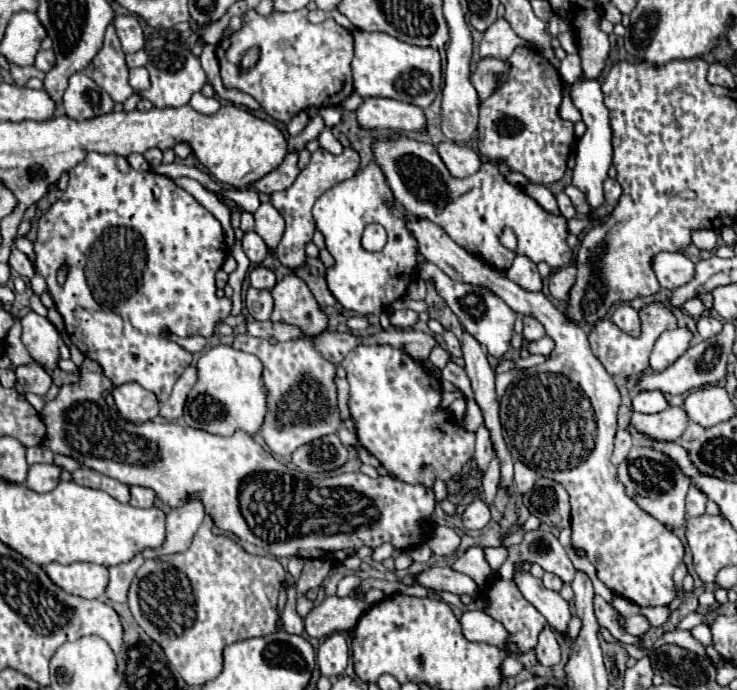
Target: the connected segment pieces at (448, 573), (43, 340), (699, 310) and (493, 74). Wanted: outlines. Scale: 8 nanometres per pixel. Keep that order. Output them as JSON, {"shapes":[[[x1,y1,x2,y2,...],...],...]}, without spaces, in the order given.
{"shapes":[[[428,567,418,573,416,581,422,587,430,587,436,591,450,591,456,595,474,595,478,591,478,585,470,577,456,573,450,567]],[[28,311,22,317,22,343,30,357,44,367,56,367,58,363,58,331,42,315]],[[694,297,694,299,688,299,688,301,684,303,684,311,686,311,688,315,692,315,692,317,700,317,700,315,704,313,704,305,702,305,702,301,700,301,698,297]],[[484,57,476,63,476,69,470,73,470,81,478,91,480,101,488,99,506,81,508,69,510,63,496,57]]]}

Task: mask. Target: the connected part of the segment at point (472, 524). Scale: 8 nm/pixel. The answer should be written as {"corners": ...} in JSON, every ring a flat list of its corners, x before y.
{"corners":[[474,499,462,513,466,529,482,529,490,521,490,509,482,499]]}

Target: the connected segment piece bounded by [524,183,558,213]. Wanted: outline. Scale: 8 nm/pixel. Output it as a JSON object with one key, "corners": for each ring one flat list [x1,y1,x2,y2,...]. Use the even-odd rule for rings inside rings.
{"corners":[[528,183,524,187,524,193,530,195,538,205,542,205,546,211,550,213,558,213,558,207,556,207,556,199,554,195,544,187,544,185,536,185,536,183]]}

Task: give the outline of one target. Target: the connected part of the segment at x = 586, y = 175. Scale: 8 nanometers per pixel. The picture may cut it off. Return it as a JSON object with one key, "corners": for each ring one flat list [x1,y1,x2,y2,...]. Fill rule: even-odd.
{"corners":[[566,55,560,61,560,75,566,81,572,81,572,101,576,105,576,109,582,113,582,121,586,123,586,133,582,139,578,139,578,147,576,147,576,165,574,165,574,177,572,177,572,185,578,187,580,191,584,191,586,201,590,205,592,211,596,211,602,203,604,203,604,193,602,193,602,183,606,179,608,167,612,163,612,131,610,131,610,119,608,119,608,111,602,103,602,91,600,91,600,83,596,79,590,81,580,81,582,77,582,69,580,69,580,59,578,55]]}

